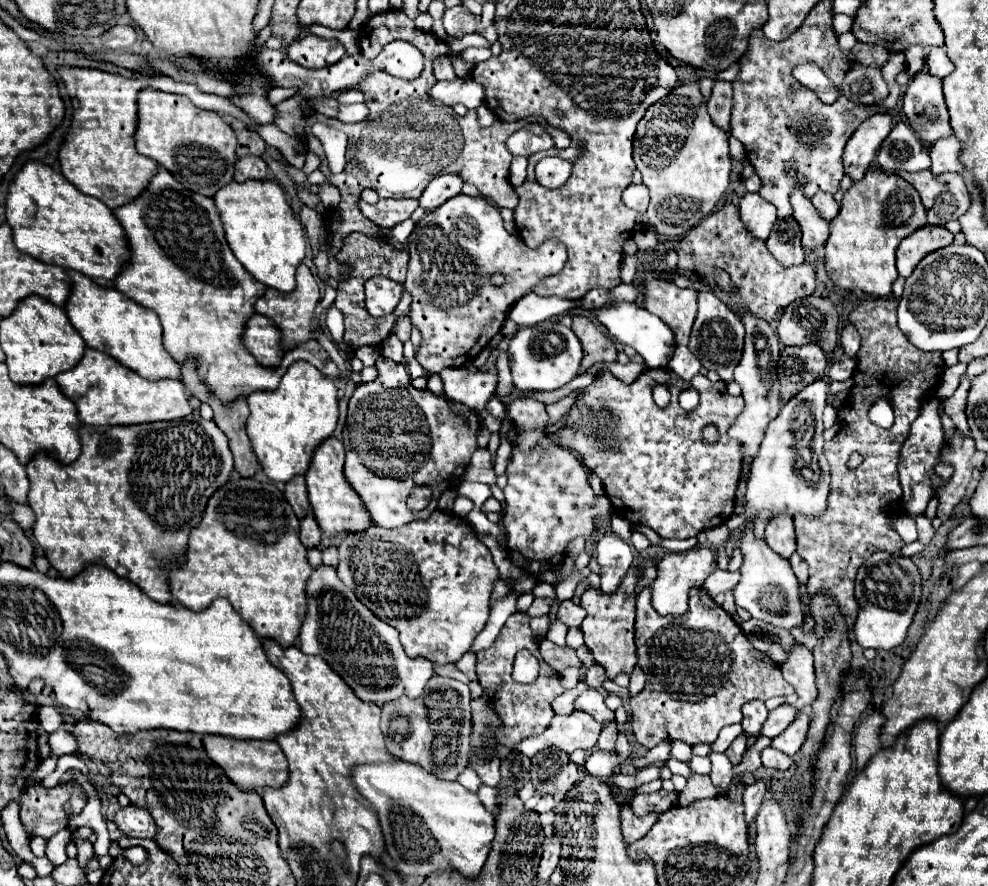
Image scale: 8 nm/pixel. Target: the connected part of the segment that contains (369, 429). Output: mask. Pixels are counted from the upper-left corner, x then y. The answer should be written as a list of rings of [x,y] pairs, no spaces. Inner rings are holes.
[[[380,356],[376,360],[376,368],[380,372],[378,378],[374,382],[360,384],[348,404],[348,418],[342,430],[342,442],[346,448],[344,474],[350,486],[360,494],[372,520],[382,528],[398,528],[410,524],[412,520],[426,520],[428,512],[432,514],[436,510],[440,494],[448,488],[458,486],[458,480],[464,476],[464,470],[470,464],[474,450],[478,448],[476,436],[480,432],[480,420],[474,410],[450,400],[448,396],[432,394],[428,388],[416,390],[410,384],[406,366]],[[416,484],[428,484],[434,490],[428,512],[408,512],[406,498]]]

